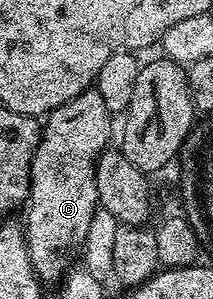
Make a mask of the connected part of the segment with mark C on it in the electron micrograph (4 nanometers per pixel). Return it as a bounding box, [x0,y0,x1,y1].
[24,87,111,283]

